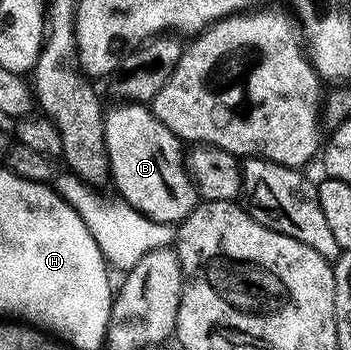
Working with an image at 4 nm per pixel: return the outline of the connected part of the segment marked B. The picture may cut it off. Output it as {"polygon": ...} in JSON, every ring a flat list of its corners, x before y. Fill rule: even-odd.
{"polygon":[[118,102,113,106,105,113,105,140,112,186,117,186,118,193,138,211,138,216,160,223,180,224,196,209,199,202,197,187,193,184,193,176,187,166,186,152,181,152,182,140,171,133,163,121,155,118,148,106,127,102]]}

